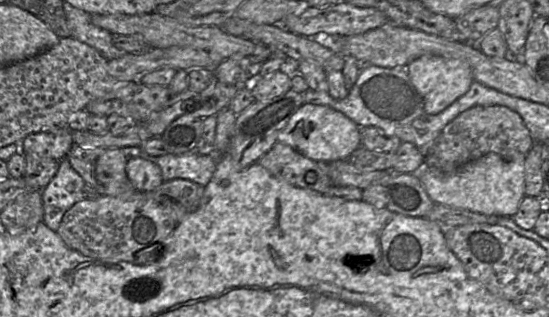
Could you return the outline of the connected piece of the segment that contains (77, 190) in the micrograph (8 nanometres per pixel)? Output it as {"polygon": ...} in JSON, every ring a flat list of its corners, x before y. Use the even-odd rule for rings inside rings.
{"polygon":[[62,159,55,176,41,191,44,208,43,223,57,231,67,210,75,203,86,199,88,186,84,179]]}

